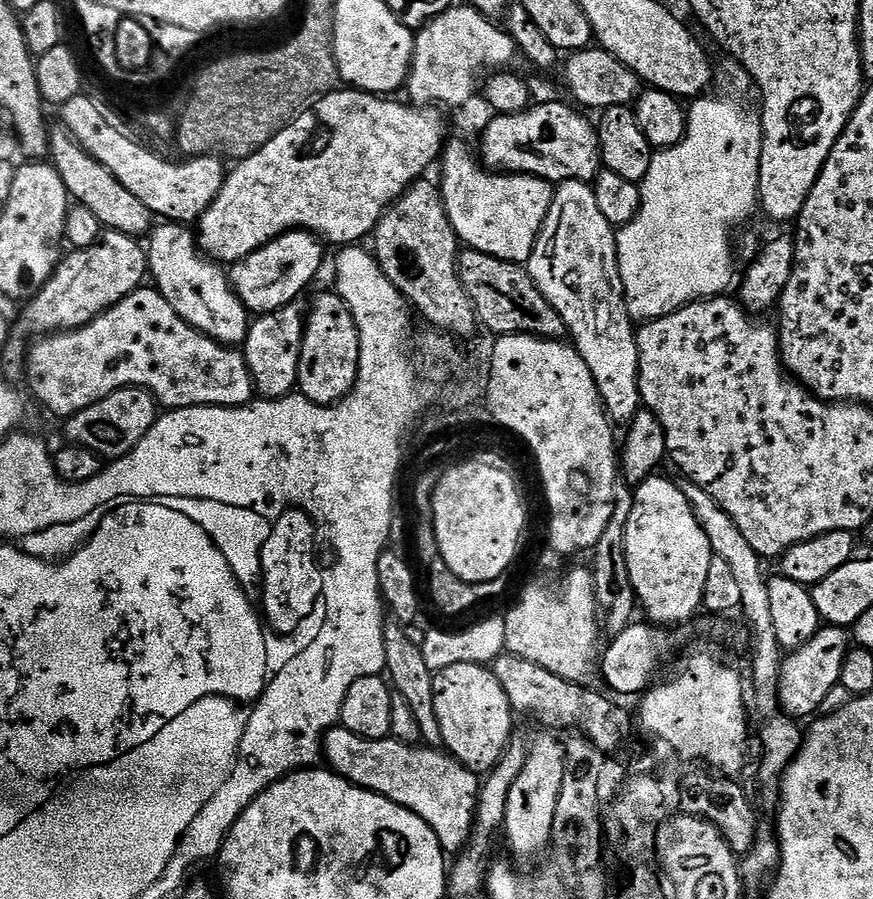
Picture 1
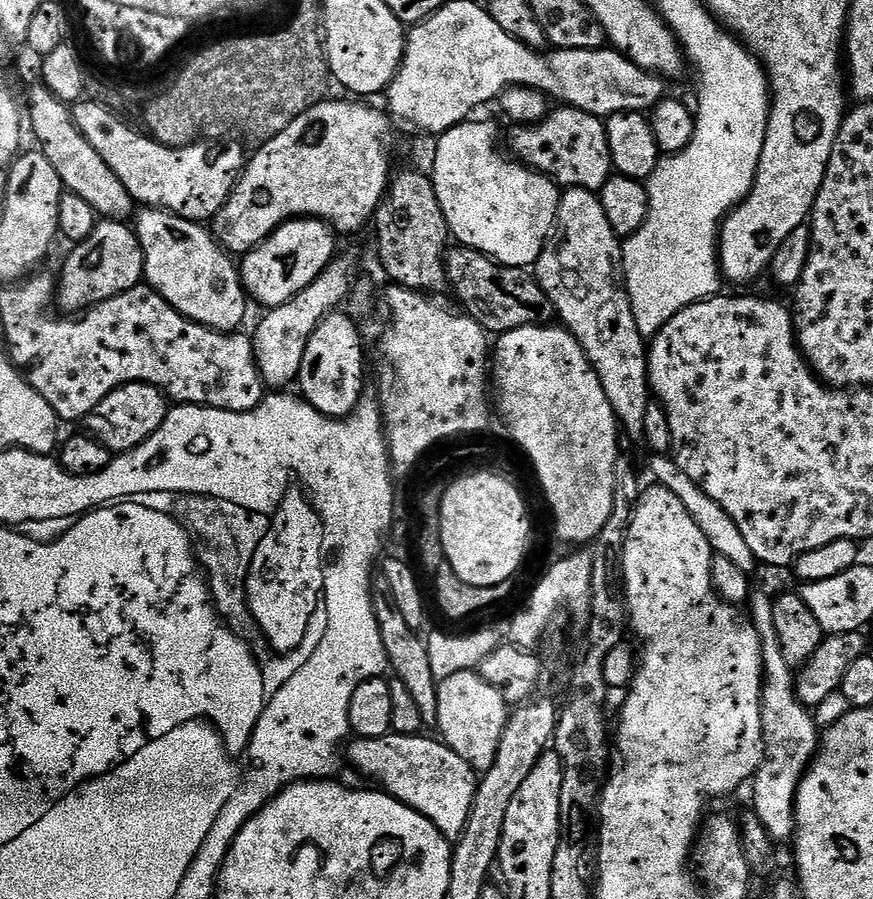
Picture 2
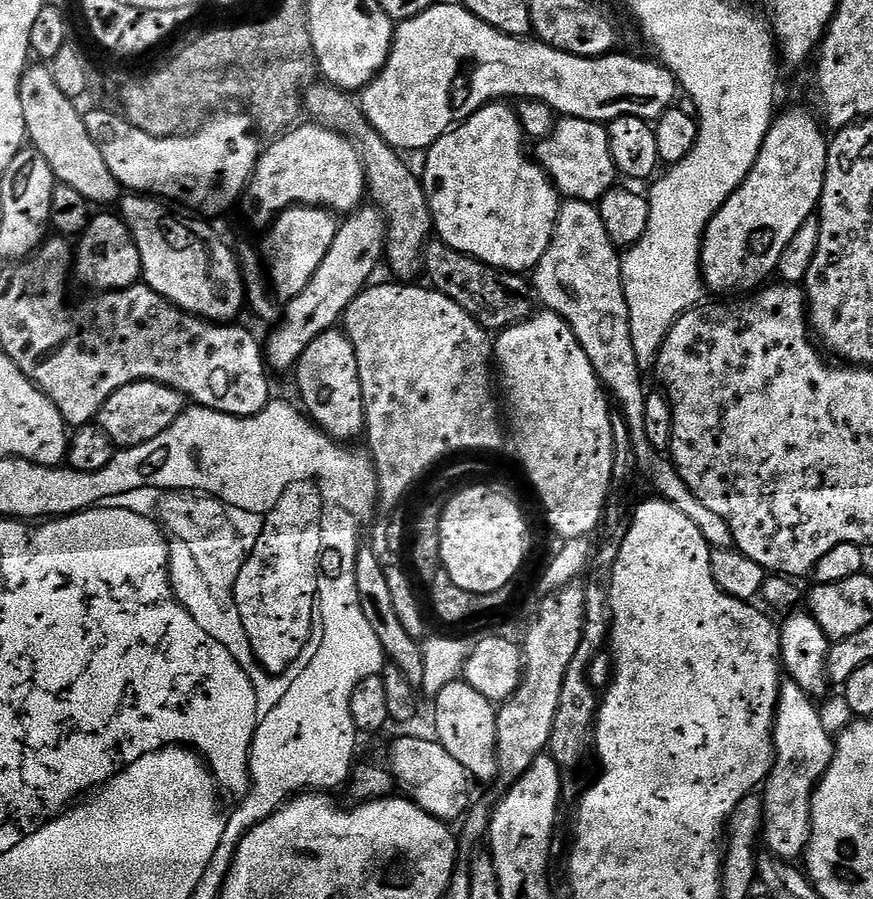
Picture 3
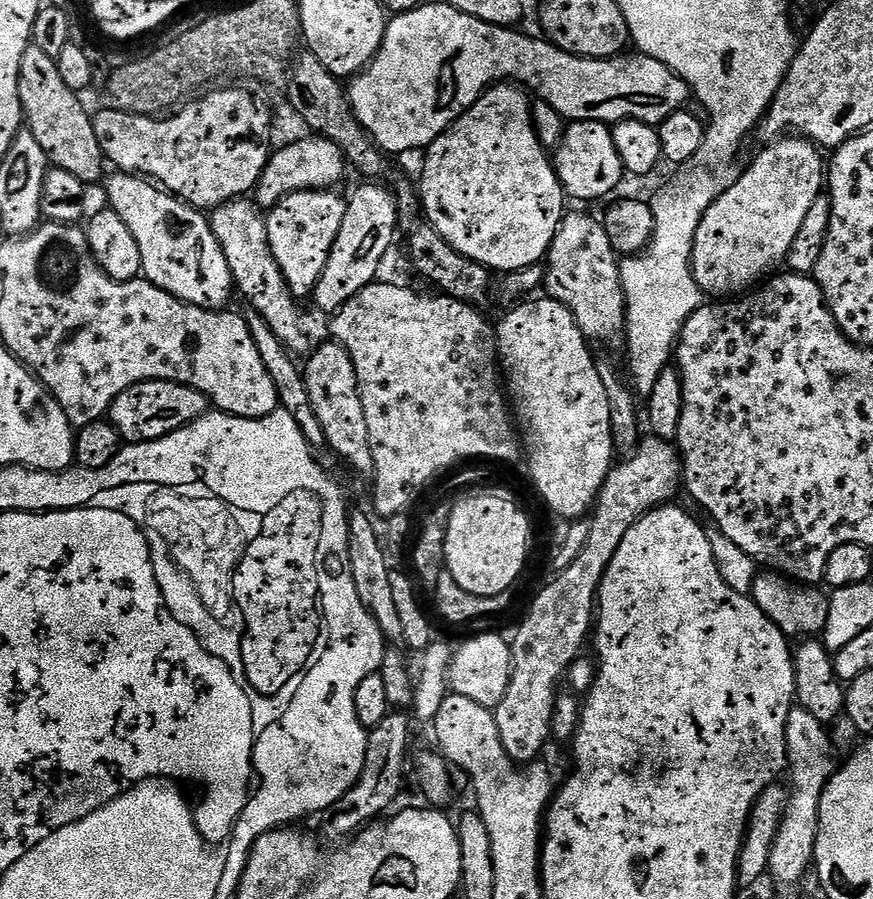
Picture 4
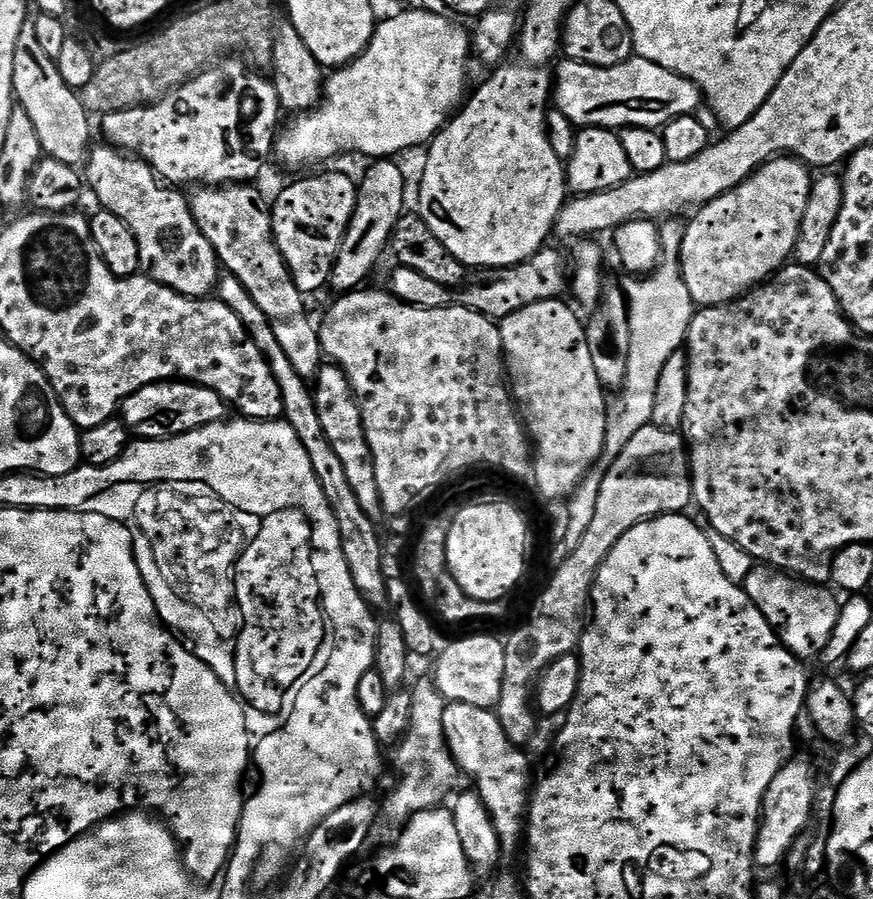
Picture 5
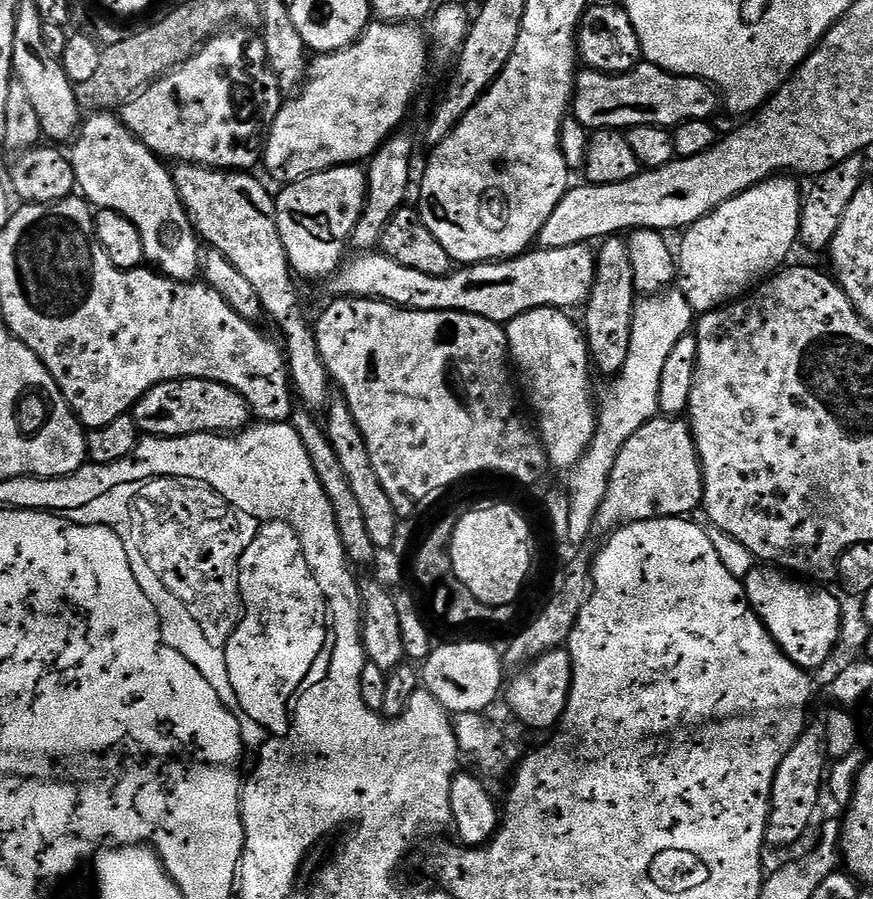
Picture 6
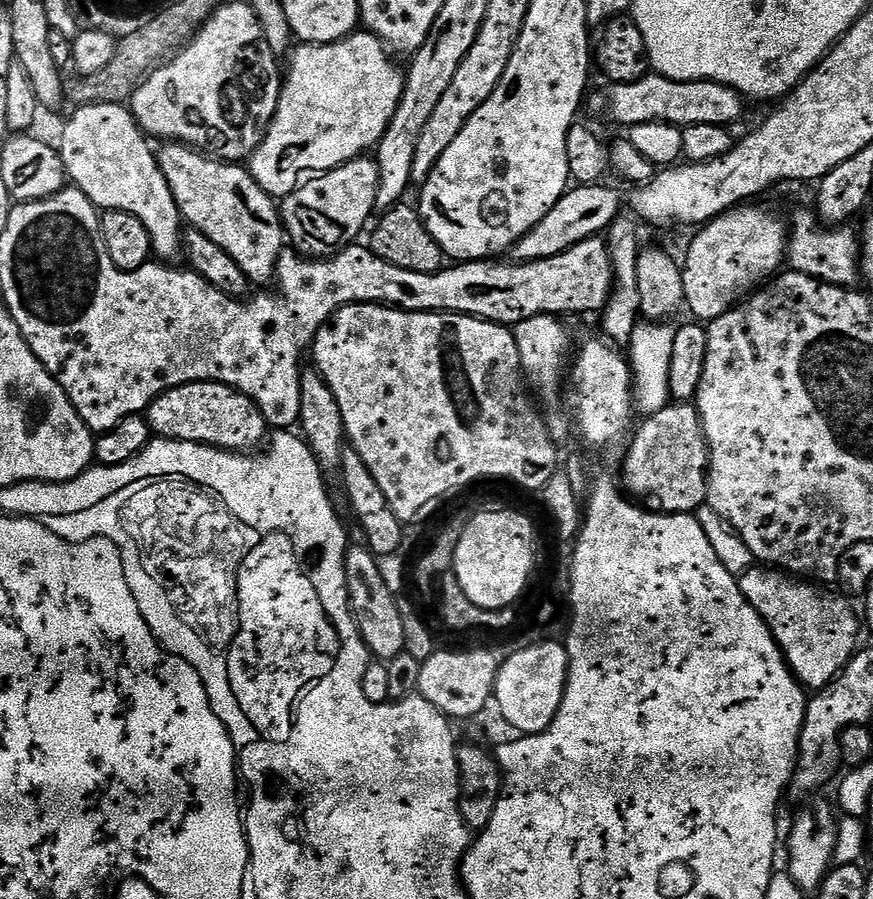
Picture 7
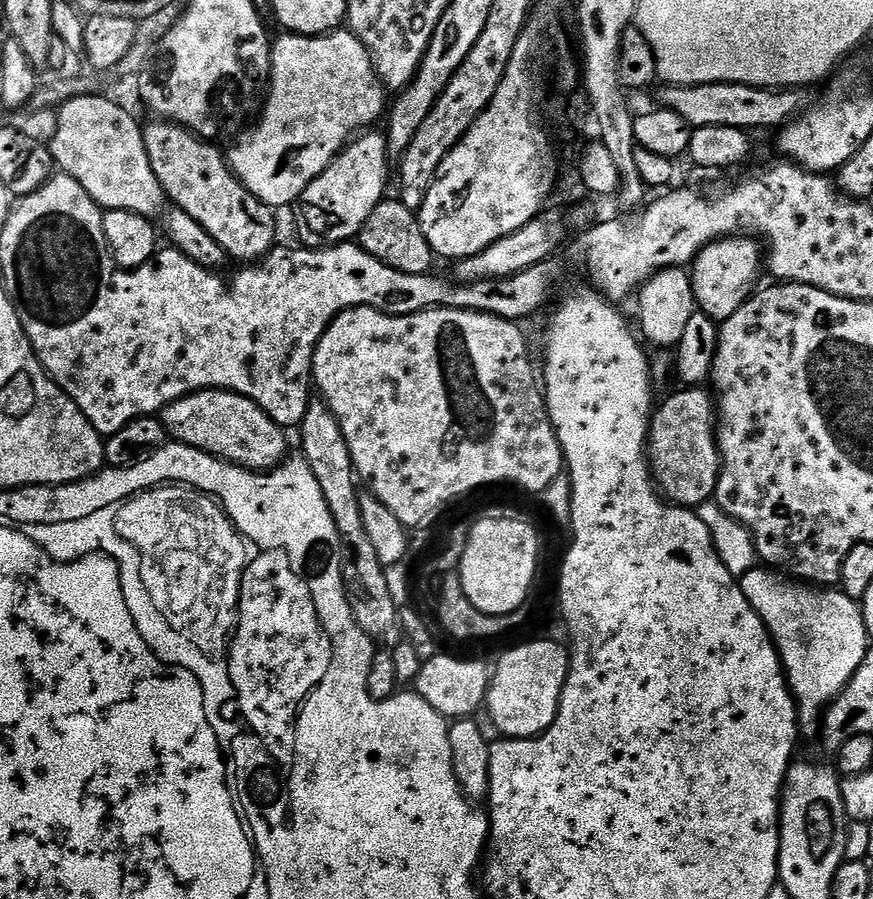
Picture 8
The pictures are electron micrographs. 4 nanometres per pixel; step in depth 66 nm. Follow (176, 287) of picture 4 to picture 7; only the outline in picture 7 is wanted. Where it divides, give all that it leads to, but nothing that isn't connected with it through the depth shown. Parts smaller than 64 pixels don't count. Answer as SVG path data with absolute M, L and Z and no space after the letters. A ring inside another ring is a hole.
M81 104L75 111L60 136L60 144L58 143L67 179L80 188L97 209L134 214L134 218L138 218L138 222L142 222L150 234L153 253L161 261L175 261L172 259L181 255L186 228L174 202L174 194L170 194L170 186L156 161L156 152L148 145L149 137L140 129L124 104Z

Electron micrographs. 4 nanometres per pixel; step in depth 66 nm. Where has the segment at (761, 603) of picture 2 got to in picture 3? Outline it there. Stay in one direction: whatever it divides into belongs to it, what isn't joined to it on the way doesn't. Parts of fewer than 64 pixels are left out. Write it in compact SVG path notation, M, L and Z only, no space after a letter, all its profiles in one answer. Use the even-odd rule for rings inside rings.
M783 679L780 685L779 702L776 704L775 722L772 724L772 744L775 746L775 759L772 770L762 786L764 801L764 826L762 838L772 855L793 861L807 851L812 831L812 791L819 784L821 777L833 760L835 741L829 736L828 730L817 710L813 699L793 680Z

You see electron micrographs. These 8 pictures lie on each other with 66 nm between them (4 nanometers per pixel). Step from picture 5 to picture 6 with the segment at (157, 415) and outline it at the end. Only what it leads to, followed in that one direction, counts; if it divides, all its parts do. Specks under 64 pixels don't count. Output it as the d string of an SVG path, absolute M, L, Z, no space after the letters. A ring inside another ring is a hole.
M171 380L154 386L137 402L130 415L148 438L193 436L199 432L237 434L250 424L247 402L233 388L213 380Z

